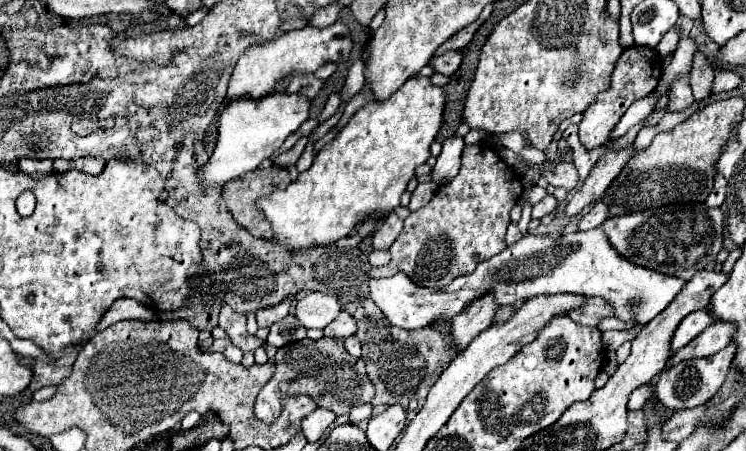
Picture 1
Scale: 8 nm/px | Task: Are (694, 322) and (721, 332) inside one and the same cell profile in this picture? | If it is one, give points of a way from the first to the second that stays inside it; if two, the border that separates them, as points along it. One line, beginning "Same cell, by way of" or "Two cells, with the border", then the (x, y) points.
Two cells, with the border (672, 352), (688, 345), (697, 335), (703, 333), (714, 322)

